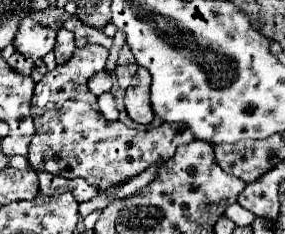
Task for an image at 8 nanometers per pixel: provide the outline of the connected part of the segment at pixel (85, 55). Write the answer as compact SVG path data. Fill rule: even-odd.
M98 44L76 49L68 63L48 71L42 81L36 83L30 103L36 125L28 155L30 165L46 169L52 175L62 175L66 179L82 177L100 191L126 183L154 163L168 161L176 147L182 143L182 133L184 145L194 141L192 131L186 129L184 123L162 123L158 127L146 125L146 129L140 131L132 131L126 125L108 123L98 109L96 95L86 87L88 77L102 71L106 59L108 49Z

